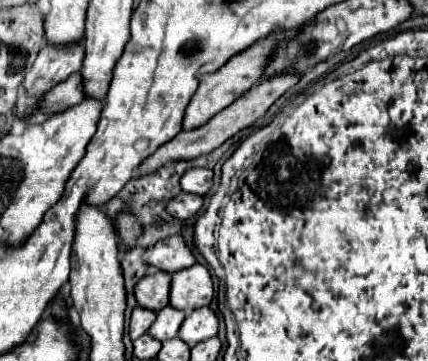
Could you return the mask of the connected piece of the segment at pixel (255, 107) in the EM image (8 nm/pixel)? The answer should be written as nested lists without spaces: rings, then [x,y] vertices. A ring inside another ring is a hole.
[[[275,75],[273,79],[263,79],[257,85],[253,85],[247,93],[243,93],[241,97],[237,97],[229,107],[225,107],[223,111],[219,111],[213,119],[209,119],[205,125],[189,129],[189,131],[181,131],[179,135],[175,135],[169,143],[161,145],[149,159],[145,159],[139,167],[139,175],[145,173],[153,173],[155,169],[159,169],[161,165],[167,165],[171,161],[179,161],[179,159],[195,159],[199,155],[207,155],[213,149],[217,149],[219,145],[223,145],[229,137],[233,137],[235,133],[239,133],[241,129],[249,127],[251,123],[255,123],[259,117],[263,117],[267,113],[267,109],[293,85],[297,85],[301,79],[301,75]]]

